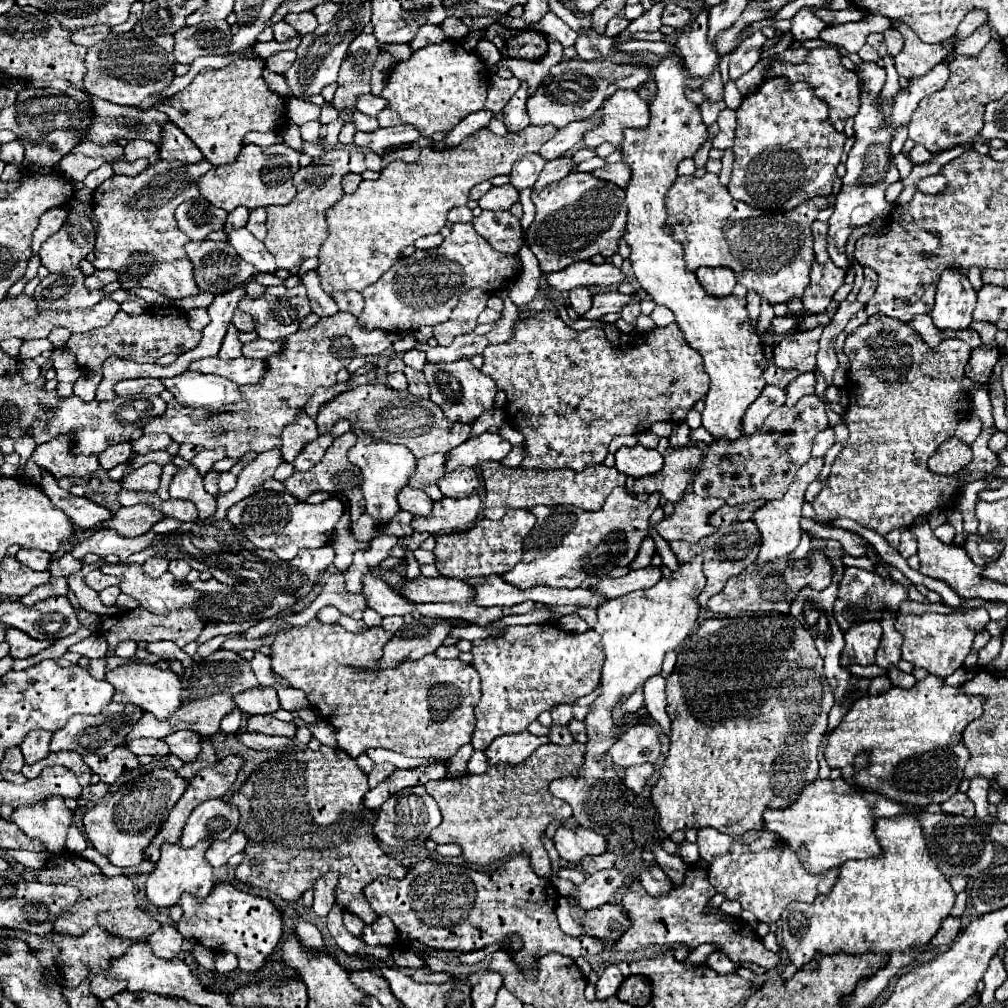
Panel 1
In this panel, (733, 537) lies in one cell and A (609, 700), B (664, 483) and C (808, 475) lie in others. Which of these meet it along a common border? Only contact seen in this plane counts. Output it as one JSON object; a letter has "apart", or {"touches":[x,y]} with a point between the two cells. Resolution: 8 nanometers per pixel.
{"A":{"touches":[704,577]},"B":"apart","C":{"touches":[759,539]}}

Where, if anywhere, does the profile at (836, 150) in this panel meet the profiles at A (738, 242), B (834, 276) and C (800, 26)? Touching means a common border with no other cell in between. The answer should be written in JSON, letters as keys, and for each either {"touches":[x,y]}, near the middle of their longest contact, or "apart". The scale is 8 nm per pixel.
{"A":{"touches":[771,210]},"B":"apart","C":"apart"}

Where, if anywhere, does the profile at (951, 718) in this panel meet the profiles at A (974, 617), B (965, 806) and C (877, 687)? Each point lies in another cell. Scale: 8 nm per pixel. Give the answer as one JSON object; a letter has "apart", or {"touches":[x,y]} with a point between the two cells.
{"A":{"touches":[936,675]},"B":{"touches":[947,799]},"C":{"touches":[879,693]}}

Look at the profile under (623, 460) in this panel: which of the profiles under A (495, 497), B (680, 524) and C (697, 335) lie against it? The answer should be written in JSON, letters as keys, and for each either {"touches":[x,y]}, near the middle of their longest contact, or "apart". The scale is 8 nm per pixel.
{"A":{"touches":[619,471]},"B":"apart","C":"apart"}

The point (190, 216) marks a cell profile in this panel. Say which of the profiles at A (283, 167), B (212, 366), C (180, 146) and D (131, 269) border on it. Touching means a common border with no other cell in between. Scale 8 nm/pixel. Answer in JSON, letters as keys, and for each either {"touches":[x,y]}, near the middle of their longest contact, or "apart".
{"A":{"touches":[214,205]},"B":"apart","C":"apart","D":{"touches":[176,220]}}

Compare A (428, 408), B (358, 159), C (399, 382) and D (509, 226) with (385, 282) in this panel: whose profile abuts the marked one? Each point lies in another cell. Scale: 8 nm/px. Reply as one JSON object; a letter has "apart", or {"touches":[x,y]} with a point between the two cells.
{"A":"apart","B":"apart","C":"apart","D":{"touches":[490,242]}}

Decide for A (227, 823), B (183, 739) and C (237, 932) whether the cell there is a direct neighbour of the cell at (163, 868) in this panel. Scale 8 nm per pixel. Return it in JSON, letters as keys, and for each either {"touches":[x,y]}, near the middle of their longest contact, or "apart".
{"A":{"touches":[195,845]},"B":"apart","C":{"touches":[194,896]}}

